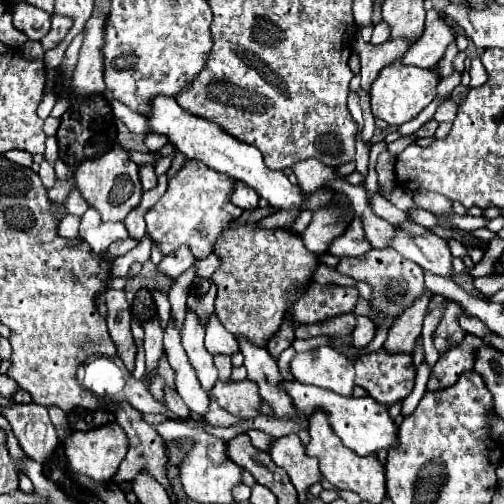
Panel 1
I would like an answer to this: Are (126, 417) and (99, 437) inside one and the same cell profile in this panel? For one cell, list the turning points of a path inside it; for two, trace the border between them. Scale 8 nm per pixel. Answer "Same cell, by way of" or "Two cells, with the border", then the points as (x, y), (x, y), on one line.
Two cells, with the border (111, 481), (114, 474), (117, 474), (118, 468), (129, 450), (127, 434), (118, 423), (115, 423)

